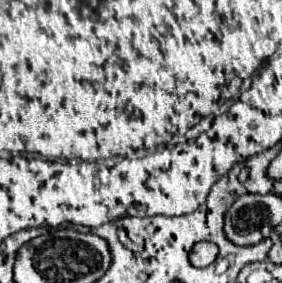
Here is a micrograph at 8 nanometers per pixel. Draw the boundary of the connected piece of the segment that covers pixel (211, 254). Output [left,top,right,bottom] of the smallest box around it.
[190,243,218,267]

